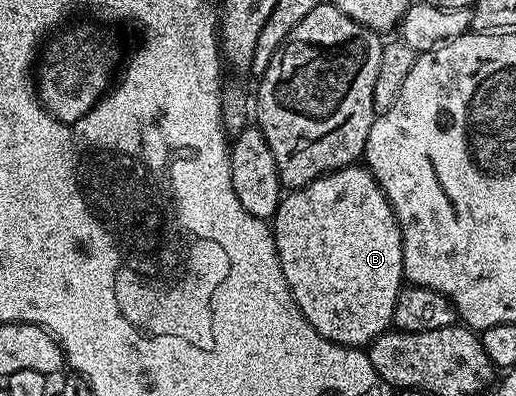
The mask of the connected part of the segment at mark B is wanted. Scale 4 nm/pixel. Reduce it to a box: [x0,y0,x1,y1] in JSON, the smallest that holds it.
[273,163,405,347]

